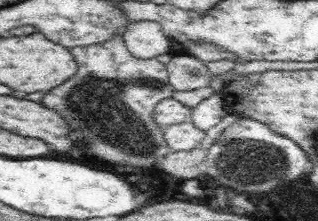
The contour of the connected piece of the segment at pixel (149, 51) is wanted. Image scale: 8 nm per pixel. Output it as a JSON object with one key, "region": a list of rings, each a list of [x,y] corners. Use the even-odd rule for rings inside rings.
{"region":[[[141,21],[131,23],[123,32],[124,41],[131,54],[139,58],[155,59],[171,52],[171,42],[160,23]]]}

